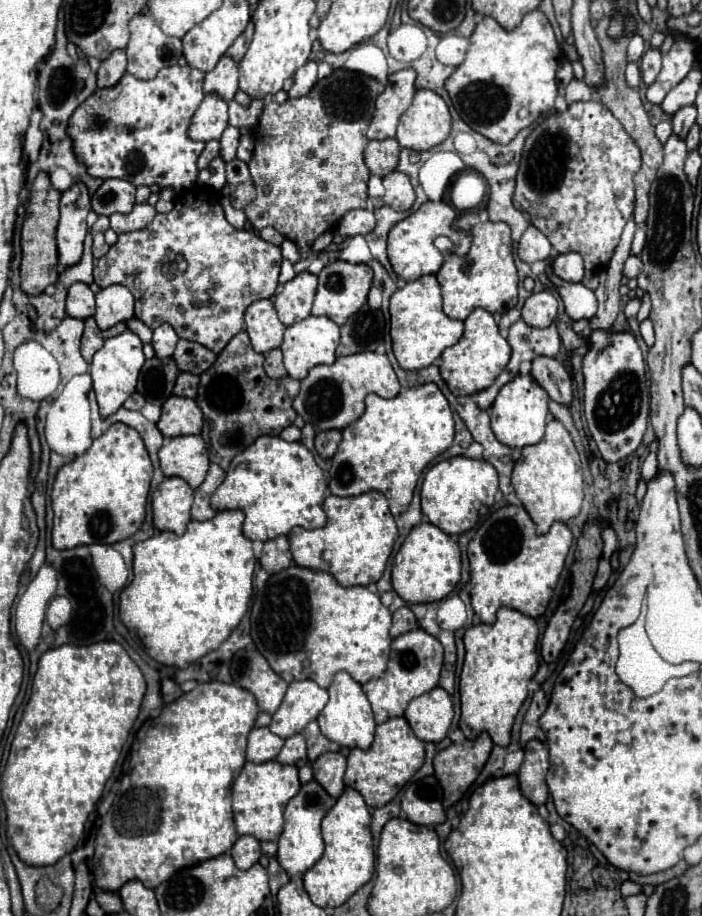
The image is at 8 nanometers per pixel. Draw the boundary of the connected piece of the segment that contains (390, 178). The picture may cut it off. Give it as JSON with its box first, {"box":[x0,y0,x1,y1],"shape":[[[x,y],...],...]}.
{"box":[383,171,415,211],"shape":[[[393,171],[383,177],[385,185],[385,195],[383,201],[385,205],[397,209],[397,211],[409,211],[411,205],[415,203],[415,191],[411,187],[411,181],[405,173]]]}

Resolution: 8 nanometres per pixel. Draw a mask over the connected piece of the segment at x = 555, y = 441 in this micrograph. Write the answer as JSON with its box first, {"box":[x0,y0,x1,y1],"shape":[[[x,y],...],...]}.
{"box":[511,419,583,533],"shape":[[[557,419],[547,423],[545,437],[537,445],[523,447],[519,461],[513,467],[511,485],[523,507],[537,525],[537,533],[547,533],[555,521],[569,521],[579,515],[583,501],[583,473],[579,453],[565,425]]]}

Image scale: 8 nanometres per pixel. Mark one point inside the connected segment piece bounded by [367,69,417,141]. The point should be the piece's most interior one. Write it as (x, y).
(393, 102)

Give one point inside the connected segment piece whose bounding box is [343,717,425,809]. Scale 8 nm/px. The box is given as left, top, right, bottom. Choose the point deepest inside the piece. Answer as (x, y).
(396, 753)

